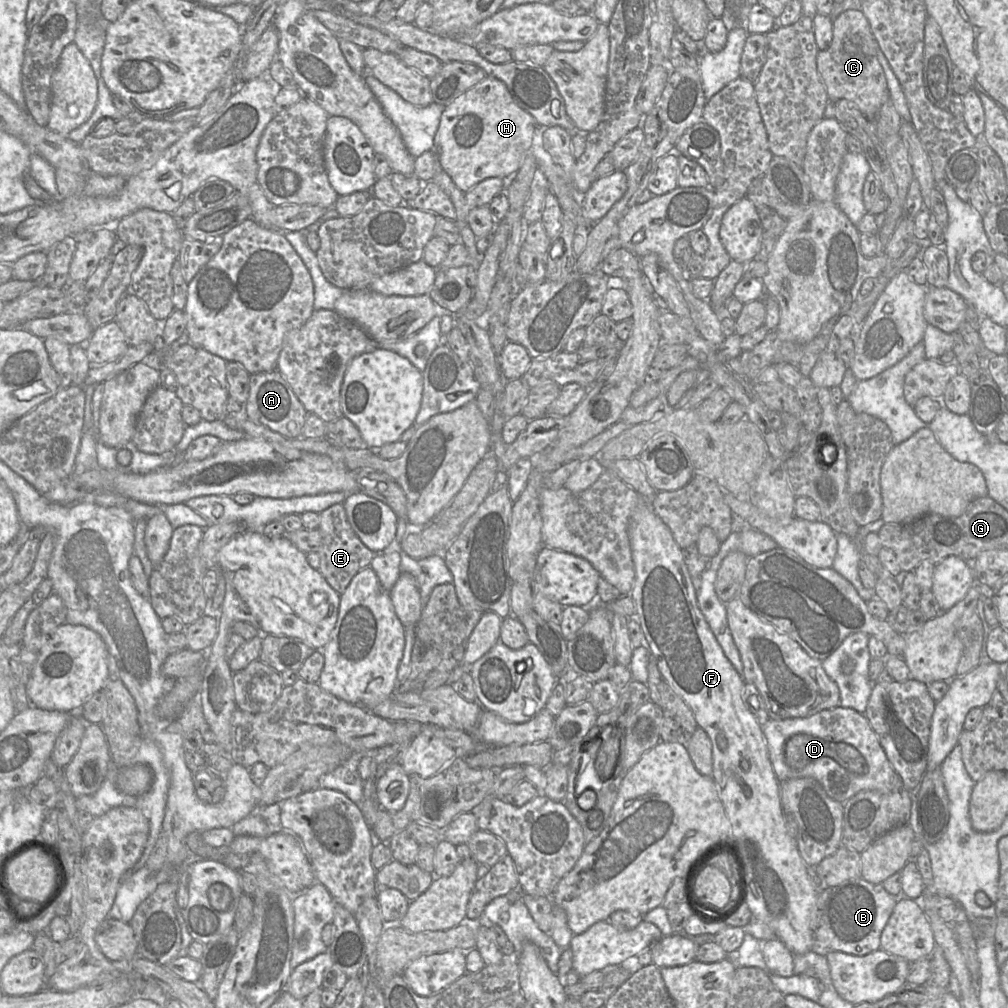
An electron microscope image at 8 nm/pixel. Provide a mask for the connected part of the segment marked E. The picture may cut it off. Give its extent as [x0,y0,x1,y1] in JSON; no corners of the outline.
[317,503,375,595]

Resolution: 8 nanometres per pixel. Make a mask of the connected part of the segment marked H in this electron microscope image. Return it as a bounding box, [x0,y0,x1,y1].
[435,75,535,193]

